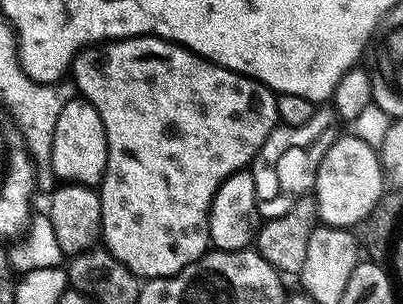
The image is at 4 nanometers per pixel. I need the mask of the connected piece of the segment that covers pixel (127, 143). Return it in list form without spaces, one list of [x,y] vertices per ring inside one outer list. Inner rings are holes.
[[[125,37],[122,41],[107,41],[97,47],[83,49],[74,59],[72,66],[72,78],[74,77],[74,85],[77,92],[88,103],[92,103],[92,107],[96,107],[96,111],[100,114],[100,119],[104,123],[104,135],[108,135],[108,163],[106,170],[102,176],[102,183],[100,186],[100,194],[102,200],[102,223],[100,232],[101,244],[109,251],[116,259],[120,259],[120,263],[124,263],[124,267],[128,267],[128,271],[132,271],[139,279],[149,279],[151,277],[167,277],[168,275],[176,275],[184,267],[188,267],[188,263],[192,263],[196,259],[200,259],[211,248],[210,232],[208,231],[208,219],[210,218],[210,204],[216,195],[216,191],[220,187],[220,183],[224,183],[224,179],[228,179],[228,175],[233,173],[241,173],[253,162],[256,154],[260,151],[260,147],[264,147],[264,143],[268,139],[268,135],[272,135],[272,131],[277,129],[280,122],[278,119],[278,112],[276,111],[276,103],[278,102],[274,90],[269,89],[268,86],[260,84],[256,79],[240,75],[231,69],[220,67],[216,63],[206,61],[200,55],[196,55],[191,49],[185,49],[183,45],[173,45],[171,41],[165,41],[159,37]]]

